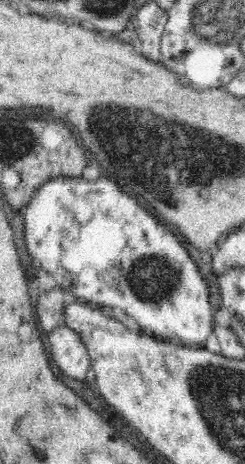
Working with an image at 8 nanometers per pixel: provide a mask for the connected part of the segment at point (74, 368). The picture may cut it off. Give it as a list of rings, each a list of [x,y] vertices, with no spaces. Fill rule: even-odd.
[[[59,325],[48,336],[53,362],[59,366],[59,370],[65,376],[71,376],[75,380],[85,381],[85,374],[91,366],[87,347],[81,341],[81,337],[67,325]]]

